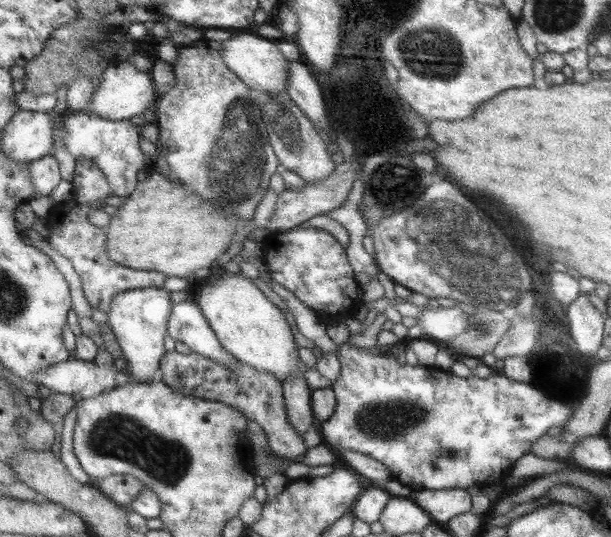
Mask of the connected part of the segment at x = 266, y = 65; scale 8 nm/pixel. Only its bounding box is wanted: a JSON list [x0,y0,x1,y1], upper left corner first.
[219,32,288,94]

